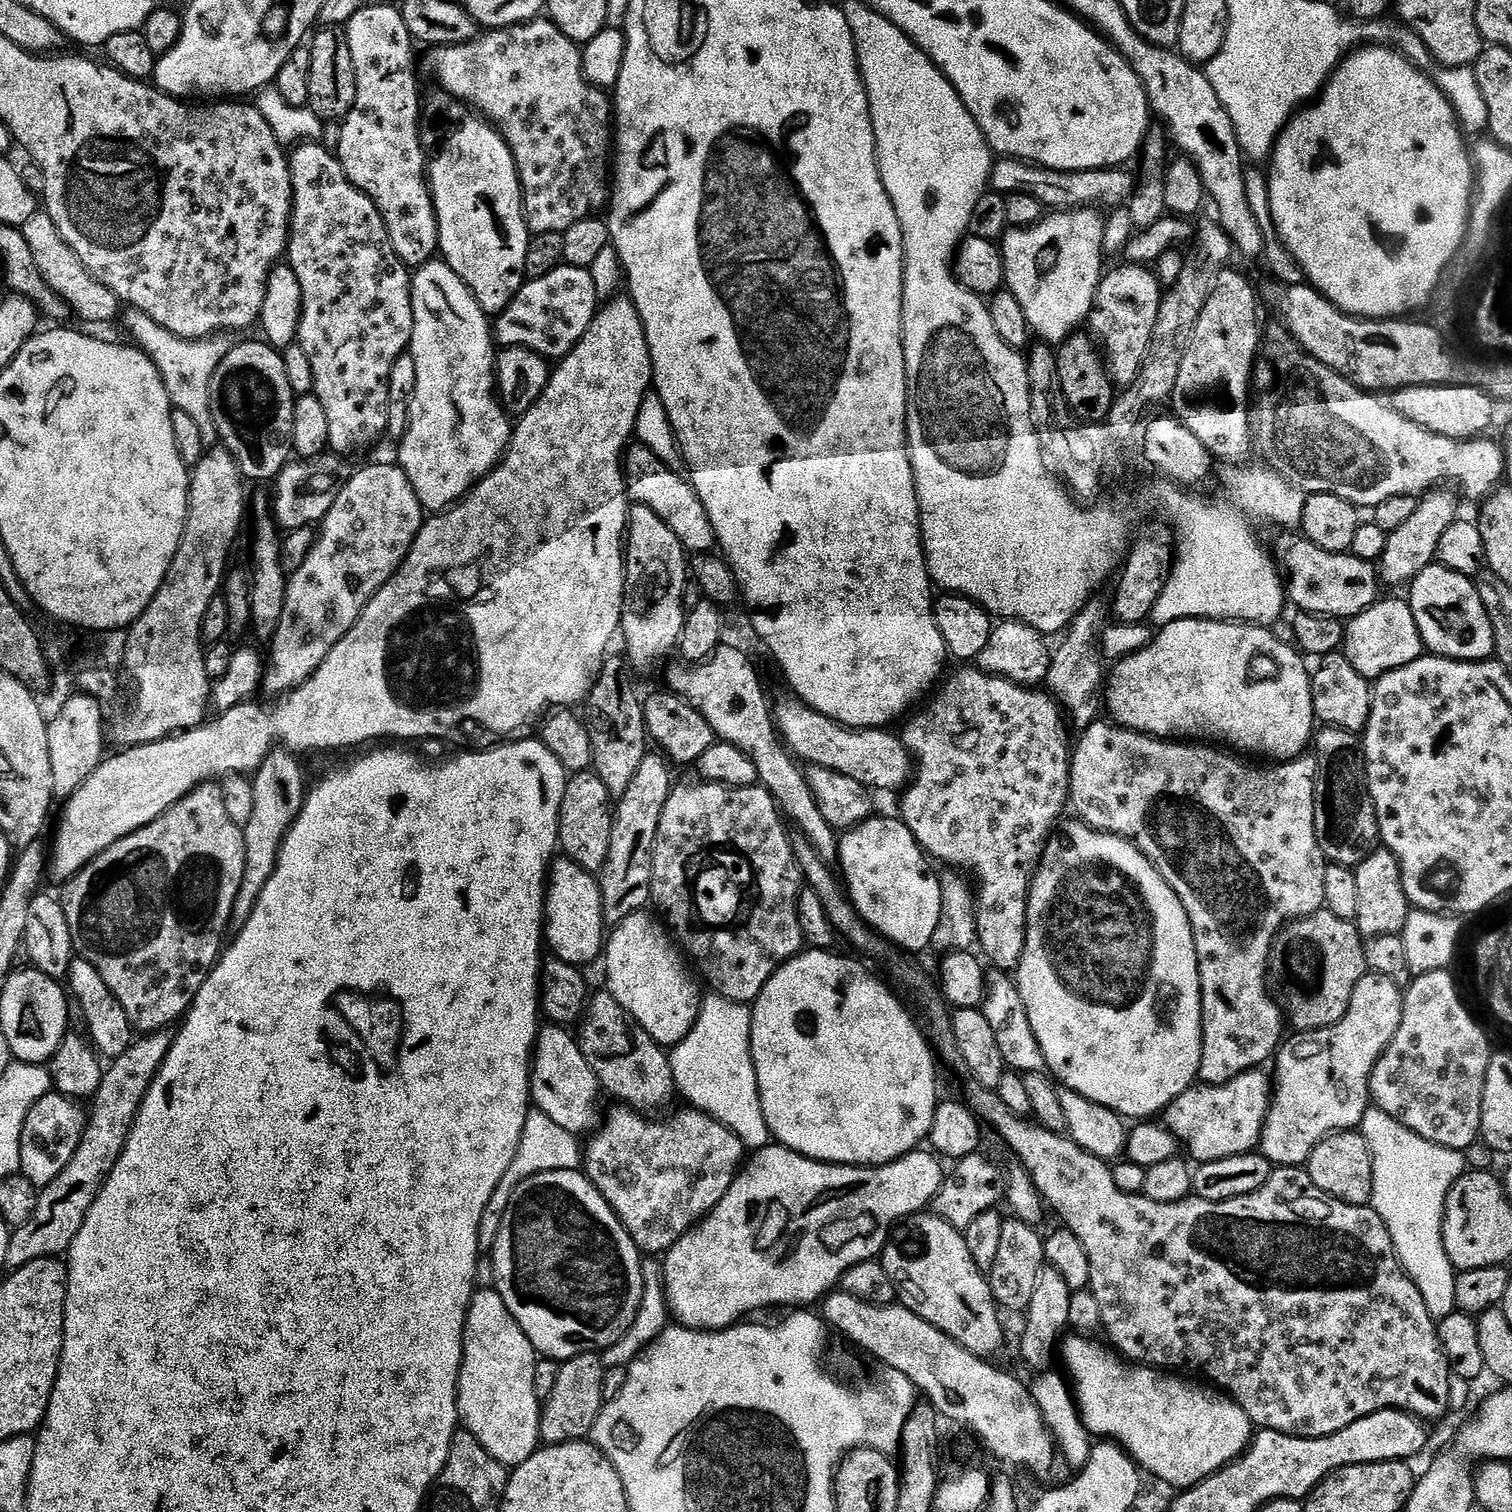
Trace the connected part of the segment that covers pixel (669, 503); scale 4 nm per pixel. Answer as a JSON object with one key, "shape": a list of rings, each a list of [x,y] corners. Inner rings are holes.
{"shape":[[[633,443],[624,453],[624,487],[628,490],[629,501],[650,506],[674,534],[682,542],[685,553],[708,554],[717,547],[716,531],[712,528],[710,518],[706,514],[706,506],[698,498],[691,483],[679,471],[673,470],[658,458],[645,444]]]}

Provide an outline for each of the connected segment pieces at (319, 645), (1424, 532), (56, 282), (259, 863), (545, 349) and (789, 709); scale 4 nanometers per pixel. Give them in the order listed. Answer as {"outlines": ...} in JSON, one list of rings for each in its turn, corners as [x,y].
{"outlines":[[[[395,463],[372,464],[361,472],[353,471],[346,483],[340,488],[334,506],[319,525],[316,543],[311,545],[307,556],[298,566],[298,570],[287,577],[285,590],[285,608],[275,636],[270,641],[272,657],[267,657],[262,677],[263,691],[273,692],[279,698],[285,692],[292,692],[309,680],[322,666],[326,654],[358,622],[364,607],[372,601],[376,591],[392,579],[400,569],[400,563],[406,559],[412,549],[412,543],[420,533],[420,527],[426,523],[426,513],[410,486],[410,478]]],[[[1452,490],[1425,492],[1419,497],[1414,514],[1410,514],[1410,518],[1402,522],[1398,530],[1388,533],[1386,550],[1378,561],[1378,575],[1385,585],[1411,585],[1413,578],[1435,561],[1435,551],[1442,534],[1445,534],[1447,528],[1458,519],[1455,495],[1457,496],[1457,493]]],[[[37,210],[21,227],[21,232],[30,246],[36,260],[36,266],[46,284],[56,292],[71,308],[73,315],[79,320],[88,322],[114,322],[120,312],[120,303],[116,295],[104,284],[98,282],[82,266],[70,246],[58,234],[53,220],[47,211]]],[[[283,746],[272,748],[252,778],[254,786],[254,807],[250,820],[243,825],[246,862],[243,868],[242,885],[234,900],[229,925],[233,931],[240,931],[253,913],[258,898],[265,889],[266,882],[273,876],[277,866],[277,854],[289,826],[296,820],[304,805],[306,784],[298,762],[299,757]]],[[[563,263],[550,274],[542,274],[542,278],[525,279],[516,297],[495,317],[494,340],[501,349],[525,348],[556,362],[567,356],[586,334],[597,311],[598,297],[591,271]]],[[[791,699],[782,701],[777,707],[775,705],[774,723],[781,741],[797,761],[846,774],[846,778],[854,778],[854,782],[869,790],[900,790],[909,783],[914,764],[899,735],[891,736],[891,731],[882,728],[845,728],[799,699]]]]}

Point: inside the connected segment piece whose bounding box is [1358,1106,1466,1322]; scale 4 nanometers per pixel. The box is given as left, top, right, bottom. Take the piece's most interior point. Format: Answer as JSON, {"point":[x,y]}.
{"point":[1413,1177]}

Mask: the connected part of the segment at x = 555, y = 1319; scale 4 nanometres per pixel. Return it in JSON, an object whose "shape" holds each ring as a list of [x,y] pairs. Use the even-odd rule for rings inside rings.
{"shape":[[[577,1169],[546,1170],[534,1173],[532,1177],[526,1177],[516,1188],[509,1208],[505,1212],[500,1233],[497,1234],[495,1240],[491,1241],[490,1248],[492,1248],[490,1255],[496,1271],[494,1290],[502,1298],[502,1302],[506,1302],[510,1314],[514,1314],[514,1318],[522,1326],[526,1338],[530,1338],[533,1348],[541,1357],[563,1362],[583,1352],[603,1350],[614,1346],[614,1342],[618,1342],[618,1338],[622,1338],[626,1334],[626,1330],[630,1330],[630,1326],[638,1314],[644,1285],[641,1283],[641,1265],[639,1263],[637,1265],[624,1264],[624,1260],[641,1259],[642,1253],[637,1248],[634,1238],[630,1238],[630,1234],[622,1226],[620,1219],[616,1217],[616,1211],[608,1205],[606,1198],[602,1198],[602,1194],[589,1182],[583,1171]]]}

